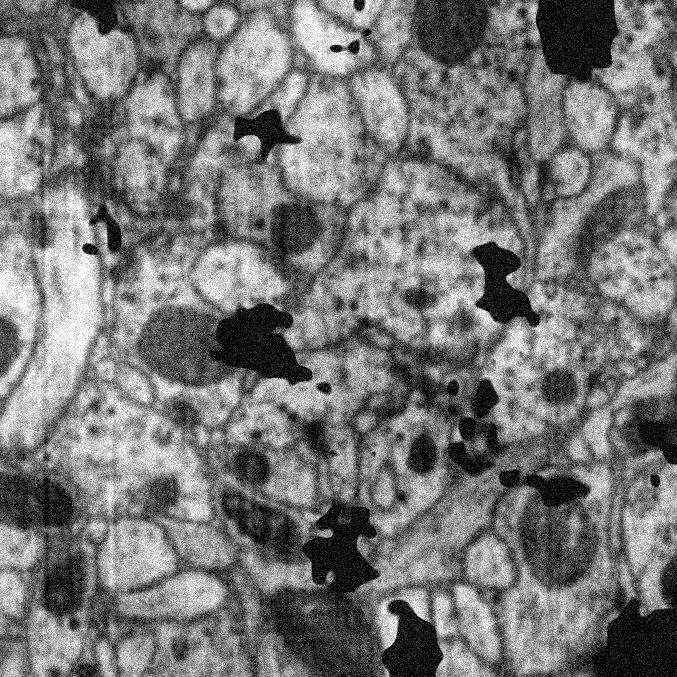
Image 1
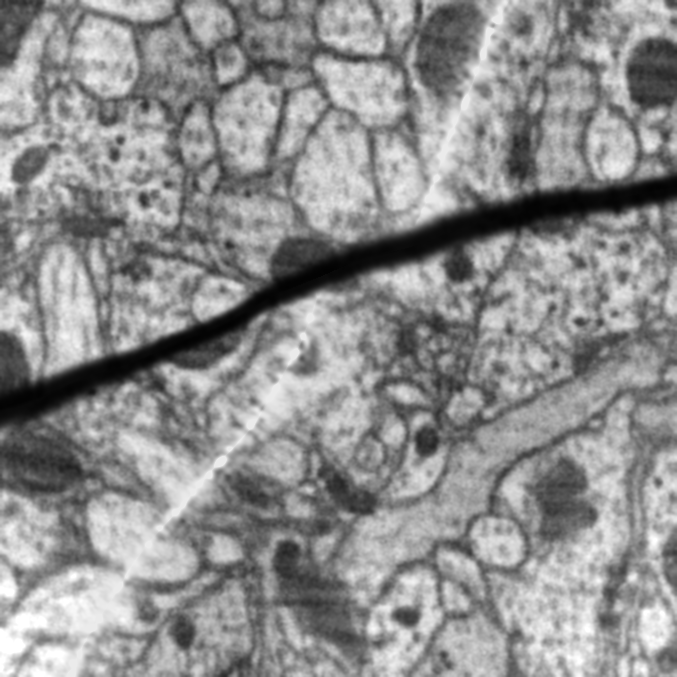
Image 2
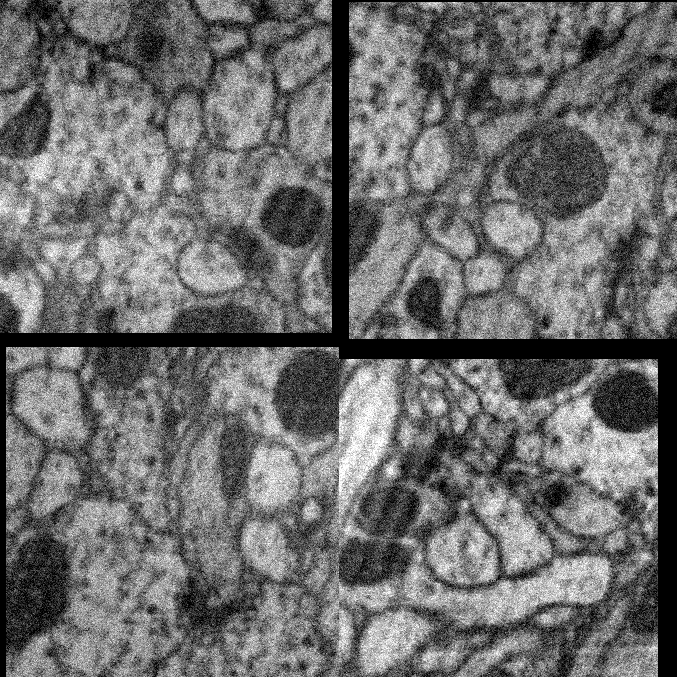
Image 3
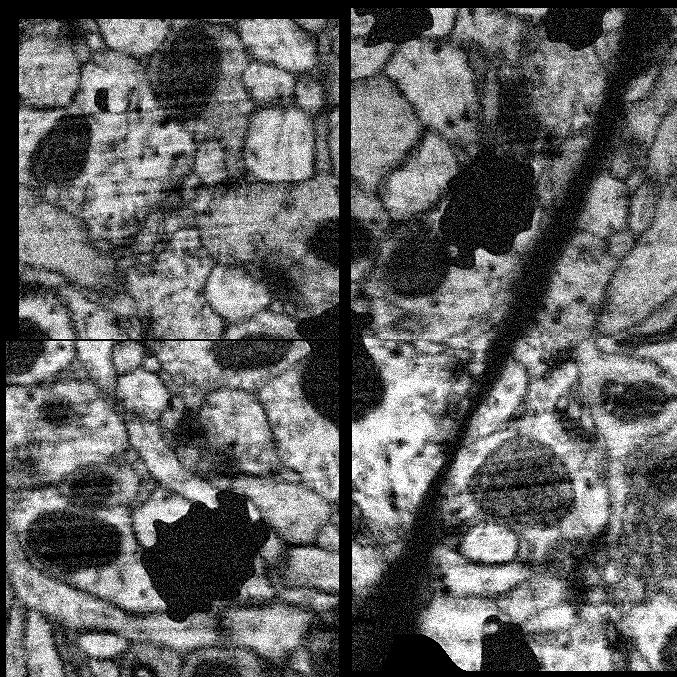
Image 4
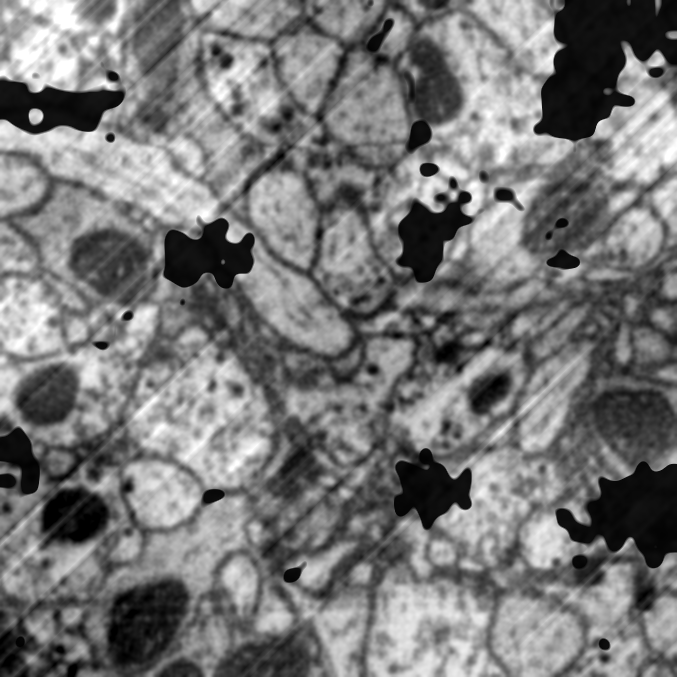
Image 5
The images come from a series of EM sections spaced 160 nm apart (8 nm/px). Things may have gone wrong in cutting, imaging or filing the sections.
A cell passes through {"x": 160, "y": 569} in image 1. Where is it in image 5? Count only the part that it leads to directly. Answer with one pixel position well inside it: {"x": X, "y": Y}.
{"x": 162, "y": 496}

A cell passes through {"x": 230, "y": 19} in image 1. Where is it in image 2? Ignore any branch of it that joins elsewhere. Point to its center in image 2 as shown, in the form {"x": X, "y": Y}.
{"x": 230, "y": 62}

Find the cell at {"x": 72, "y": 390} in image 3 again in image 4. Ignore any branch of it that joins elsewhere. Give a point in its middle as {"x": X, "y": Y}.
{"x": 437, "y": 80}

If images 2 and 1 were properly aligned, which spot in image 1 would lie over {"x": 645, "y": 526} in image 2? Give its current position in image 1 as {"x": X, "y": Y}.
{"x": 644, "y": 549}

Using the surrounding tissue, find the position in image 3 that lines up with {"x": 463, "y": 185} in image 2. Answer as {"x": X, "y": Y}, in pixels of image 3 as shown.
{"x": 114, "y": 501}

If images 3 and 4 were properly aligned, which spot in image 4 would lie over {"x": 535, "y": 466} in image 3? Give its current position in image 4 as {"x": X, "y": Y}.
{"x": 247, "y": 458}

